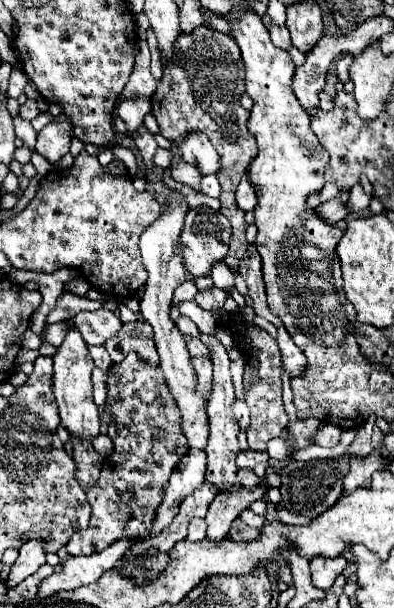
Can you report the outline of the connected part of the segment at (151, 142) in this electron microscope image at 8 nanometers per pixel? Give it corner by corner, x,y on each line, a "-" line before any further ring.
141,125
141,127
137,129
135,145
137,145
139,155
141,155
141,159
143,159
143,167
145,167
145,169
155,169
153,155
155,155
155,151
157,151
157,147
159,147
159,145
157,145
157,141
155,141
153,133
149,133
145,125

